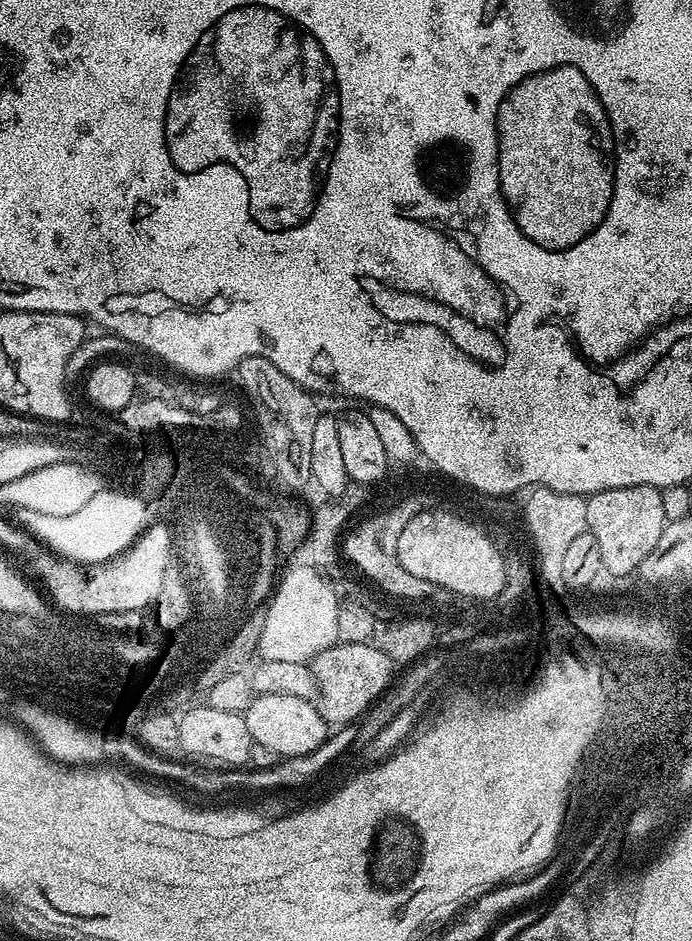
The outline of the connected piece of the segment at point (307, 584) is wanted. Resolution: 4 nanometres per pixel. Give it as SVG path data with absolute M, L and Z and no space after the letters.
M306 577L300 581L292 579L285 583L278 594L278 600L270 610L262 638L268 660L307 663L323 649L335 647L340 635L338 602L339 597L335 589L327 581Z

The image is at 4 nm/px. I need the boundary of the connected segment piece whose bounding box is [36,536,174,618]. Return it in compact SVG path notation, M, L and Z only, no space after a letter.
M168 536L164 537L158 548L159 556L156 557L149 556L150 550L145 542L146 540L142 538L137 540L127 552L122 552L99 566L81 566L77 563L70 566L70 560L57 556L40 540L36 543L38 552L42 546L42 552L50 554L54 562L52 574L46 576L38 574L38 578L46 582L43 591L60 612L87 618L92 618L92 615L100 616L103 612L136 612L139 608L152 606L156 591L160 590L160 584L163 583L166 574L164 564L167 561L166 554L170 554L174 540Z

